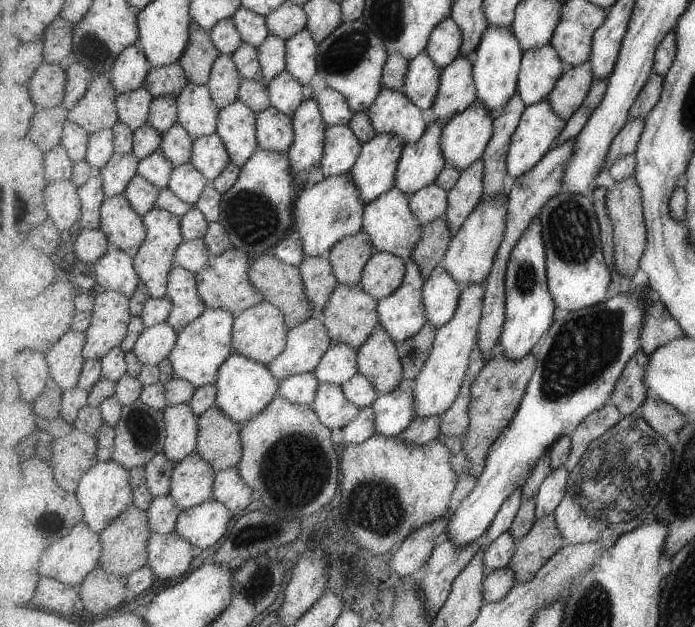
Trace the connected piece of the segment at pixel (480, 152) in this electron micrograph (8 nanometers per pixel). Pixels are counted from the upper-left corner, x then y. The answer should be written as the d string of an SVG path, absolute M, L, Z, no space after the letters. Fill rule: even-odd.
M476 101L463 114L445 124L441 150L447 160L446 166L453 166L463 172L481 160L493 138L493 122L491 112Z

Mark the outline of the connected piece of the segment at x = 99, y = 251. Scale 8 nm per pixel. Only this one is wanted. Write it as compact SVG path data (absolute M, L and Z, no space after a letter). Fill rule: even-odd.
M81 229L74 242L74 255L83 264L94 266L111 248L103 230Z

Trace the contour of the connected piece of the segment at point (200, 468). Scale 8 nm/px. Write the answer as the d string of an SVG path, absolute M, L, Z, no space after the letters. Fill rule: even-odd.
M197 451L174 467L170 496L183 509L213 501L216 474L213 466Z

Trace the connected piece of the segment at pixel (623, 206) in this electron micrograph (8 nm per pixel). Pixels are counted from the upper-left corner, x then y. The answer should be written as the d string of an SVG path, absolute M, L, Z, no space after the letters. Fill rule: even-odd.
M629 176L625 180L617 180L608 188L607 214L614 226L615 268L625 276L635 276L640 269L640 261L647 247L648 228L644 214L643 192L637 178Z

